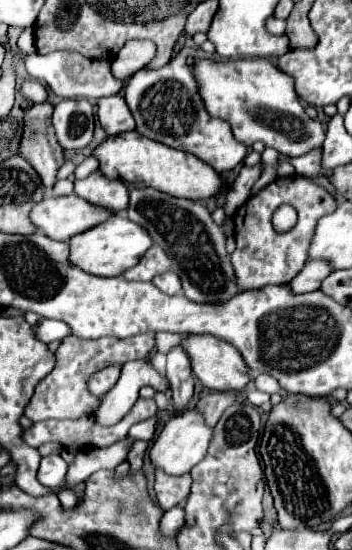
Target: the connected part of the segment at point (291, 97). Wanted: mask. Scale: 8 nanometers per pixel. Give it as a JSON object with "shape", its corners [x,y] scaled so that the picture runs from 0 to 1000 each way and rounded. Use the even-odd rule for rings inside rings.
{"shape":[[[679,107],[651,115],[605,115],[605,111],[560,111],[548,122],[554,144],[571,162],[571,176],[582,184],[582,195],[599,213],[639,216],[673,256],[696,264],[719,264],[724,256],[747,256],[759,267],[787,271],[804,282],[821,285],[855,285],[866,278],[884,278],[895,271],[912,271],[923,256],[923,235],[906,216],[872,213],[861,202],[861,191],[849,187],[849,176],[832,158],[832,144],[804,133],[787,118],[776,118],[770,107]]]}

